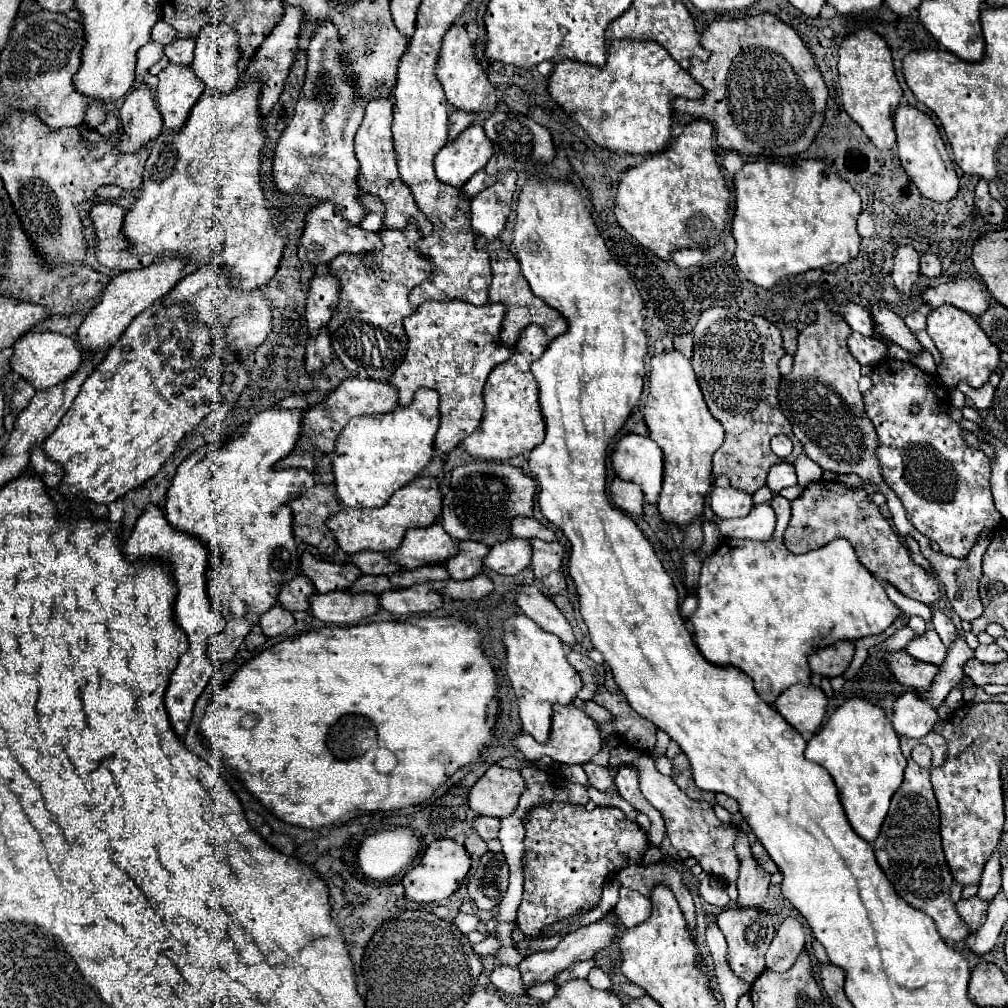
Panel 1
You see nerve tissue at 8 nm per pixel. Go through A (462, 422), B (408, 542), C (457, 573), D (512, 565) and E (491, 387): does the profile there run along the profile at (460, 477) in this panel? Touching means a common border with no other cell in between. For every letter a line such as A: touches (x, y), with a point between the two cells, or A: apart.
A: apart
B: touches (446, 532)
C: touches (475, 541)
D: touches (500, 541)
E: touches (489, 459)

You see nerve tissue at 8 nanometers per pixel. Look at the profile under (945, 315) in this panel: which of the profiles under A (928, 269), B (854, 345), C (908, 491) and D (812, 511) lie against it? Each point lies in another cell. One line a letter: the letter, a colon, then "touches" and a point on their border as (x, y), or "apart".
A: apart
B: apart
C: touches (942, 381)
D: apart

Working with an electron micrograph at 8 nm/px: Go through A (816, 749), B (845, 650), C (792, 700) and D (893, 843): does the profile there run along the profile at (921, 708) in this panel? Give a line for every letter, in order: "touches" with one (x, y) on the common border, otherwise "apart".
A: touches (893, 727)
B: apart
C: apart
D: touches (915, 737)

